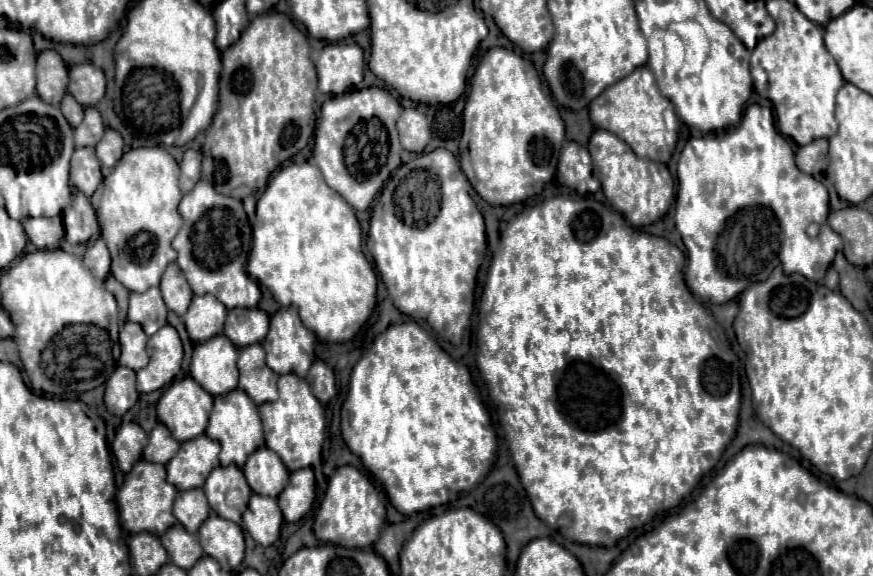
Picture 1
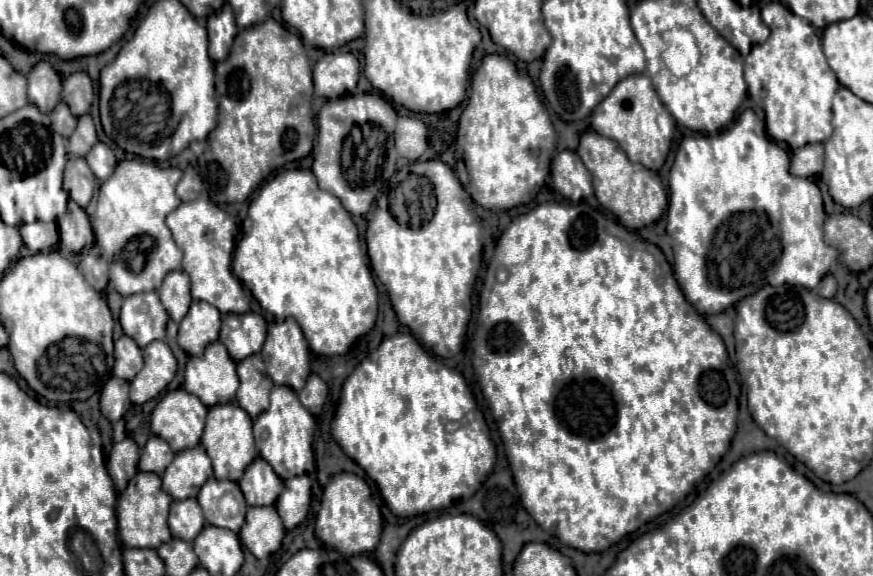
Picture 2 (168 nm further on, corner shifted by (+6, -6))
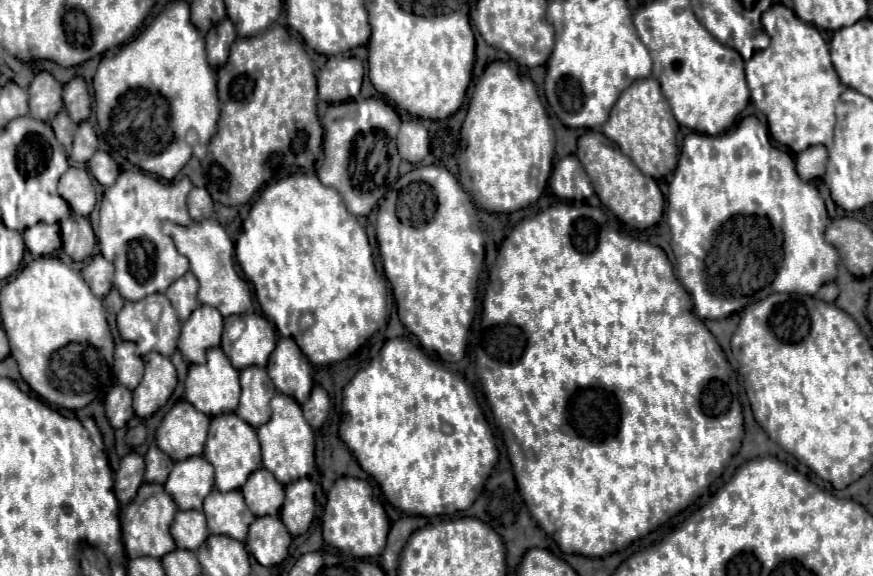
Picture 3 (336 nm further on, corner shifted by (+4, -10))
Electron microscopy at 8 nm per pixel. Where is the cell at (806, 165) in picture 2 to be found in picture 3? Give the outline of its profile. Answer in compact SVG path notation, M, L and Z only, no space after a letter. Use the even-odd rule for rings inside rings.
M810 146L808 150L796 154L796 172L802 180L822 178L826 172L828 154L824 146Z

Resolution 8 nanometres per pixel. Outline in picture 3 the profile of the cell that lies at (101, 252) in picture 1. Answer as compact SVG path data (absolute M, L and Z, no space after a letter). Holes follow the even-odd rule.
M102 254L94 256L92 262L82 270L82 276L84 280L88 282L90 290L98 296L98 298L104 298L110 288L112 288L112 276L114 276L114 266L112 262L108 262Z

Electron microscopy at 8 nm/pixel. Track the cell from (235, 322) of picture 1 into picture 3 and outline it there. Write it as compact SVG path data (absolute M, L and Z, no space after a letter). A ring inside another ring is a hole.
M246 314L246 316L230 316L225 319L220 348L224 350L232 366L236 366L238 370L246 366L266 366L272 346L276 346L276 334L272 324L264 316Z

